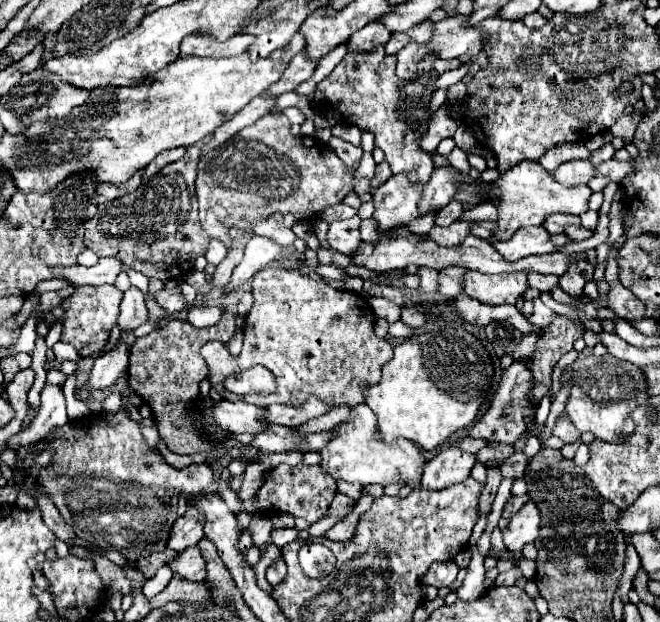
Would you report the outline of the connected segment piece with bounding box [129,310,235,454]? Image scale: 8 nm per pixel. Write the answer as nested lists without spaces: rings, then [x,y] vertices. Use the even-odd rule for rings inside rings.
[[[225,310],[219,322],[225,322],[225,324],[215,324],[211,328],[195,328],[185,320],[169,320],[159,330],[153,330],[151,334],[137,338],[131,348],[129,386],[133,388],[135,394],[139,394],[145,400],[145,404],[151,406],[161,440],[175,454],[215,452],[215,446],[211,446],[199,434],[197,424],[201,422],[201,416],[195,412],[195,402],[193,400],[173,402],[173,398],[199,396],[199,382],[209,374],[207,364],[199,354],[199,348],[209,340],[229,342],[235,330],[235,314]]]

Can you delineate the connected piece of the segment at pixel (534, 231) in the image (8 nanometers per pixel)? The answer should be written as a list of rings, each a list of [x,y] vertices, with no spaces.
[[[531,226],[531,230],[519,230],[515,238],[505,242],[493,242],[495,250],[507,260],[521,260],[531,254],[547,254],[555,246],[549,242],[549,234],[541,226]]]

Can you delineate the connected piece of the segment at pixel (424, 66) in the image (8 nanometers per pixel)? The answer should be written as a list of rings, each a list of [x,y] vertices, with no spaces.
[[[407,44],[403,50],[397,52],[397,74],[399,78],[419,78],[419,74],[435,72],[443,74],[447,70],[459,68],[459,60],[439,60],[433,52],[427,50],[427,44]]]

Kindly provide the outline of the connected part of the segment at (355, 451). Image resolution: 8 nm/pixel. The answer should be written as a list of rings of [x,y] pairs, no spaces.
[[[359,404],[351,408],[349,418],[331,430],[331,440],[319,450],[321,470],[333,476],[335,480],[359,482],[363,486],[367,484],[389,486],[401,480],[413,488],[419,486],[423,464],[425,464],[425,456],[421,454],[421,450],[411,440],[405,440],[405,438],[397,438],[391,444],[377,440],[375,424],[377,424],[377,418],[367,404]]]

